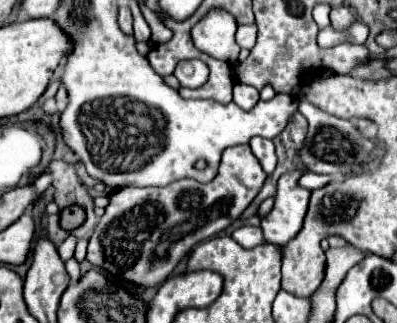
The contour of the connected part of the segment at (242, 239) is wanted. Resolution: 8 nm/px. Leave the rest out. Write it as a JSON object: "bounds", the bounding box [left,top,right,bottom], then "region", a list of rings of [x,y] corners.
{"bounds":[232,226,264,248],"region":[[[242,226],[242,228],[234,230],[232,238],[242,248],[254,248],[258,244],[264,244],[264,236],[262,236],[262,228],[260,226]]]}

